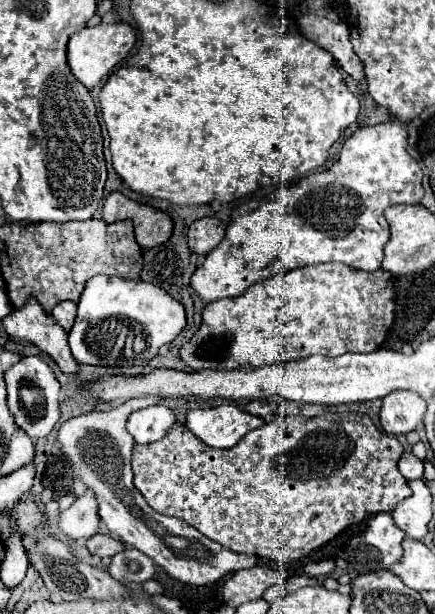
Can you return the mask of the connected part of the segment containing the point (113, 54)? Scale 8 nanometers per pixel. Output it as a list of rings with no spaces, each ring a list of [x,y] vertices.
[[[110,22],[110,24],[88,26],[80,32],[76,32],[68,42],[68,62],[70,62],[72,74],[88,90],[92,90],[110,74],[110,70],[116,64],[120,64],[130,54],[134,44],[136,44],[136,30],[126,22]]]

